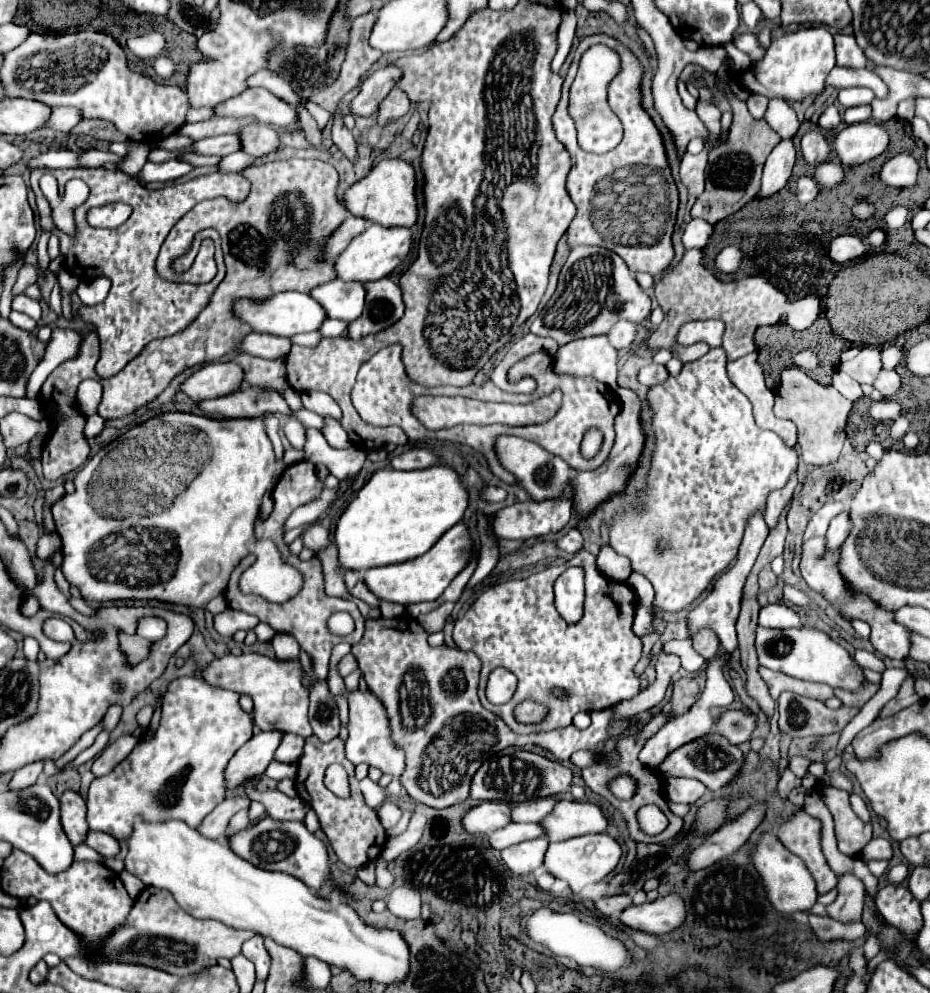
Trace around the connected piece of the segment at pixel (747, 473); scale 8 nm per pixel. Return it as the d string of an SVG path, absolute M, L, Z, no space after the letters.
M714 347L710 349L706 355L702 355L700 359L696 361L690 361L690 363L684 363L682 371L676 375L676 377L668 377L662 385L658 387L652 387L652 391L648 393L648 401L654 409L654 431L656 431L656 451L654 451L654 467L650 469L650 477L648 477L648 489L646 493L642 493L640 501L642 501L642 511L638 513L624 513L624 515L616 515L614 517L614 525L610 527L610 545L616 547L616 551L624 551L626 557L632 557L632 567L634 571L642 573L652 585L654 585L654 591L656 591L656 597L654 597L654 607L660 609L660 611L680 611L682 607L686 607L688 603L692 603L708 585L708 581L724 571L728 567L728 563L734 559L734 555L738 553L738 547L740 547L740 541L742 541L742 535L744 535L744 529L746 529L746 523L750 519L752 513L756 511L764 511L766 509L766 499L770 495L770 491L776 491L776 489L782 489L790 475L796 473L796 467L798 467L798 453L794 447L788 447L776 433L768 431L768 429L760 429L754 421L754 415L752 415L752 403L746 399L746 395L742 395L738 391L738 387L734 387L734 383L728 379L728 373L726 373L726 353L724 349L720 347Z

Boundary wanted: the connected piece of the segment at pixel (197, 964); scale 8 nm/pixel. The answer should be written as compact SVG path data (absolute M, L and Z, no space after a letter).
M146 887L138 895L126 923L106 941L102 953L110 959L142 963L184 977L210 965L216 965L218 957L232 959L240 955L242 943L254 935L254 931L238 931L214 919L194 919L178 907L178 903L168 891Z

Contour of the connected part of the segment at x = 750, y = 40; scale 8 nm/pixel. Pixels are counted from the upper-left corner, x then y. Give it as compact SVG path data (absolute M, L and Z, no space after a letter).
M746 31L746 33L738 33L738 35L732 39L732 43L734 43L740 51L748 53L748 55L752 57L752 61L758 61L758 59L764 57L764 49L758 45L756 35L750 33L750 31Z

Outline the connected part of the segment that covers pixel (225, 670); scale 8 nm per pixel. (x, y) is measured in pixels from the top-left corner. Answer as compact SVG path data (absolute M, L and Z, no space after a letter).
M244 653L244 655L224 655L222 659L212 661L204 669L204 679L210 685L230 689L236 693L246 693L254 699L254 723L262 731L280 729L286 733L302 735L304 739L312 735L312 727L308 723L308 689L302 685L302 663L298 659L280 661L260 653Z

